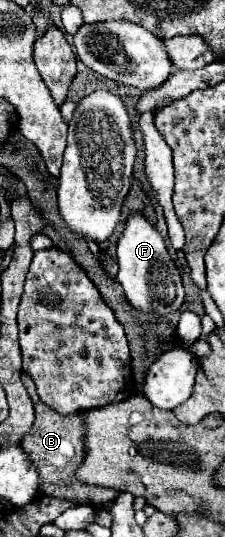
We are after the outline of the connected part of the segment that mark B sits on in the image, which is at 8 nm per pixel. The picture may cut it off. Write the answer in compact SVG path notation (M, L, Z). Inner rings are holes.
M21 373L21 381L27 387L29 397L33 399L35 405L35 423L31 427L31 431L23 437L21 447L25 449L29 461L33 463L33 467L37 467L39 473L39 493L41 495L49 495L49 497L57 497L57 499L65 499L65 501L75 501L77 505L105 505L109 501L113 501L117 497L115 489L105 489L105 487L91 487L85 485L81 481L77 481L75 469L83 459L85 447L83 447L83 421L81 415L59 415L57 411L53 411L51 407L47 407L41 399L37 399L37 391L35 385L31 381L31 377L27 373Z

